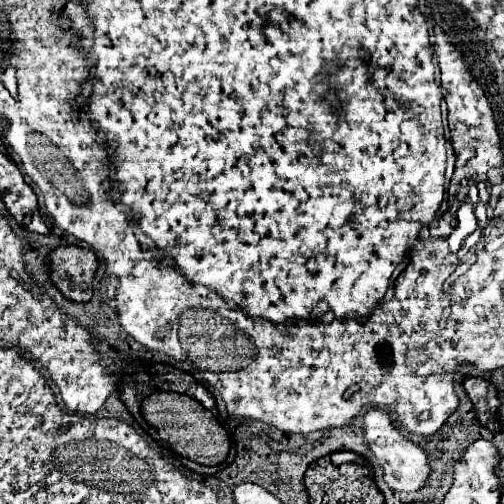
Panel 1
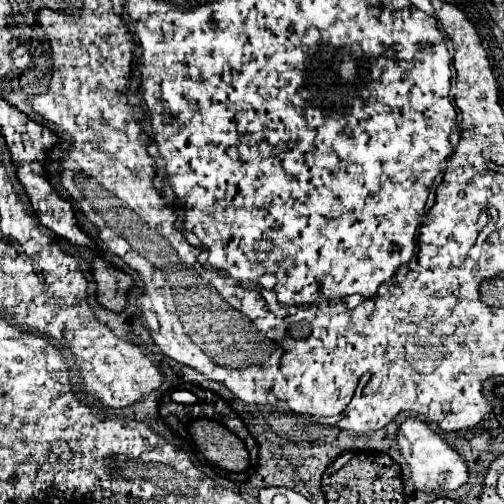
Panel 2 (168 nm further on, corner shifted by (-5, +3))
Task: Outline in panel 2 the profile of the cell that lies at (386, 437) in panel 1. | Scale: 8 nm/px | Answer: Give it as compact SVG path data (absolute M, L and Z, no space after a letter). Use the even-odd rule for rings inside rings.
M412 417L400 427L398 445L404 455L404 459L410 465L412 479L416 489L432 493L432 491L446 491L446 489L458 489L464 483L468 483L468 465L460 457L460 453L450 447L438 433L434 433L424 421Z

